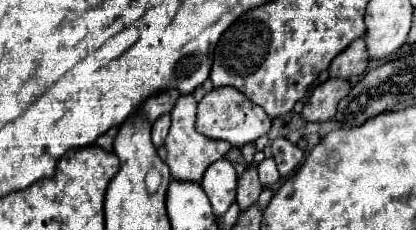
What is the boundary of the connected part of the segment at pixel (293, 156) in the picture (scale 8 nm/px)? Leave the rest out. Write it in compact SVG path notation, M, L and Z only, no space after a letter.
M274 139L272 141L272 155L274 155L274 161L276 161L282 177L290 175L304 159L304 153L288 139Z

